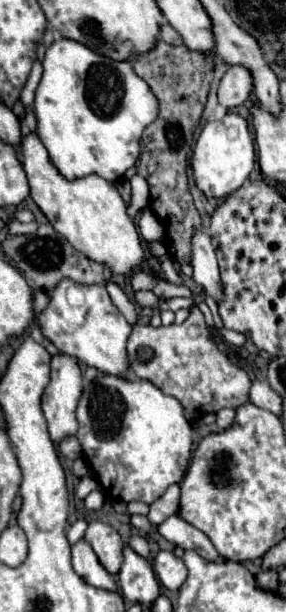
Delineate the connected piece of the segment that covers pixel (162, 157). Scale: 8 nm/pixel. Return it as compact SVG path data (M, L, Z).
M158 41L154 49L140 53L134 59L134 71L142 77L160 101L160 113L142 135L144 151L138 159L138 173L150 185L150 209L166 229L166 241L172 245L168 251L176 261L190 261L190 237L200 227L200 215L188 191L186 165L192 147L192 135L200 123L206 105L210 83L214 77L214 53L198 53L188 47L172 47Z

